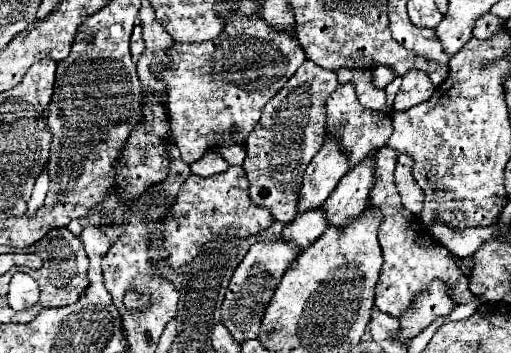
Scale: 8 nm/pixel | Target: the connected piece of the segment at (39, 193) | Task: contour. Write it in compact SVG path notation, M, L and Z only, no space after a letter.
M41 174L35 182L35 188L33 188L33 194L31 194L31 200L29 200L29 210L27 210L29 214L37 212L43 206L45 196L47 196L47 188L49 188L49 178L47 178L47 174Z

